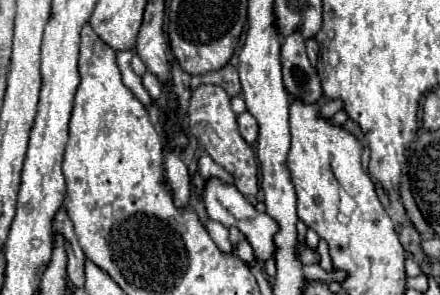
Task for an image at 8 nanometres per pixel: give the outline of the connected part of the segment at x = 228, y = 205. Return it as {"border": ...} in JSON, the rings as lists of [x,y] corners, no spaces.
{"border":[[[210,178],[204,186],[204,204],[206,204],[206,212],[210,216],[210,220],[216,220],[220,224],[224,224],[226,228],[236,226],[244,238],[250,242],[250,246],[254,248],[254,256],[260,262],[266,262],[270,258],[274,258],[276,252],[276,244],[274,244],[274,234],[280,230],[278,222],[274,218],[270,218],[266,212],[258,212],[238,190],[236,186],[228,186],[218,178]]]}

